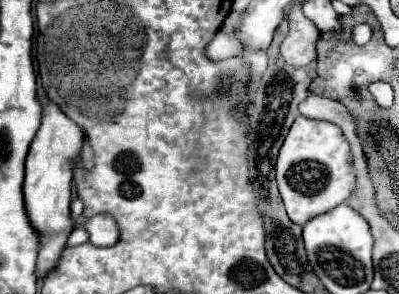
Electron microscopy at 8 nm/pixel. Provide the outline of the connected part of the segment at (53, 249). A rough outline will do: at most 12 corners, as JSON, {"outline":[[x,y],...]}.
{"outline":[[43,110],[25,164],[25,208],[39,234],[37,278],[73,230],[71,168],[83,132]]}

